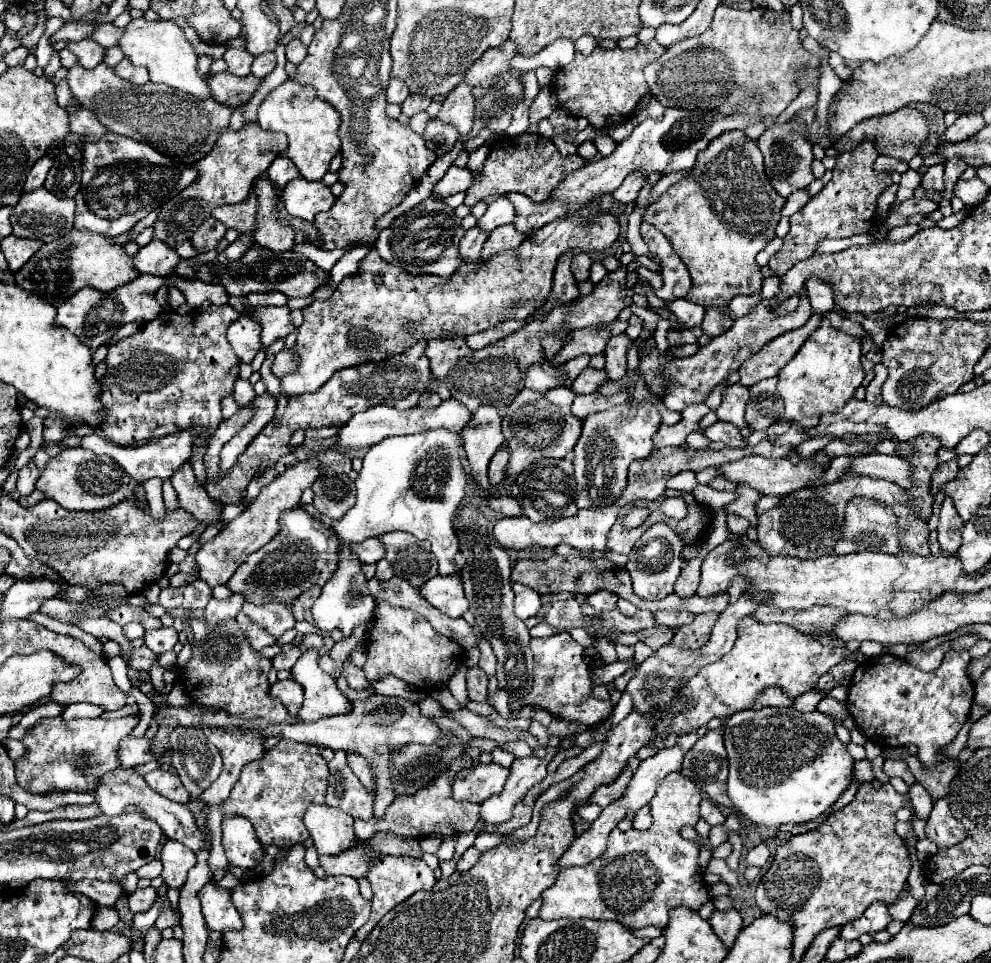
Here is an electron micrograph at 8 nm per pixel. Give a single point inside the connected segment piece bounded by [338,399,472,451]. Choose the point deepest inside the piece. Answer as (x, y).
(366, 429)

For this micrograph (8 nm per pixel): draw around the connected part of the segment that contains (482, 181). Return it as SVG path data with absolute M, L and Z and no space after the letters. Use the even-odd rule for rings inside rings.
M522 133L518 137L498 137L492 143L492 151L488 153L488 159L484 161L484 169L482 169L480 177L474 177L474 185L470 187L464 205L472 208L476 201L482 201L486 197L508 195L514 191L528 195L536 203L542 203L552 195L556 185L570 171L576 171L582 165L584 165L584 159L580 155L562 157L556 151L556 145L538 133ZM500 139L504 139L506 143L500 143Z

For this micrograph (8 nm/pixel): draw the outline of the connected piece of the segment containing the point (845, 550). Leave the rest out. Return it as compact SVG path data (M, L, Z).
M856 497L846 507L842 537L836 541L832 555L848 555L848 553L864 553L864 551L872 551L872 553L898 553L900 551L898 537L896 537L896 515L874 499Z

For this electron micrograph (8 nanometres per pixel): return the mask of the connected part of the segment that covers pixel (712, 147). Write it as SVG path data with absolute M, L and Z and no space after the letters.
M726 131L712 139L708 149L700 151L694 169L686 179L672 185L654 205L648 207L644 221L656 225L672 241L680 259L684 259L694 283L686 299L728 313L728 303L736 295L758 295L762 291L764 277L756 263L756 255L776 237L774 229L780 221L782 205L784 197L780 197L770 185L756 141L748 139L742 131Z

